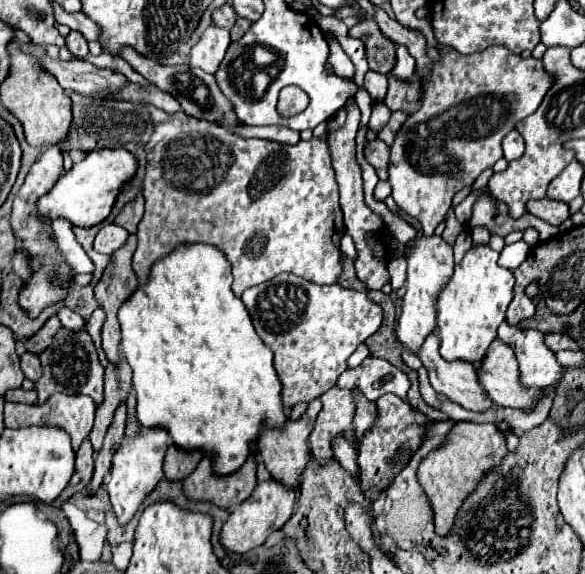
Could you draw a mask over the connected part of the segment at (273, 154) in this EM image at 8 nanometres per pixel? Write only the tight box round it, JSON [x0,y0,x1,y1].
[133,104,347,296]

